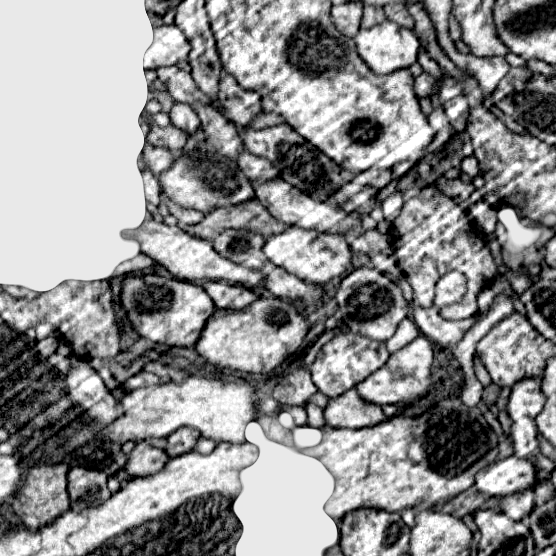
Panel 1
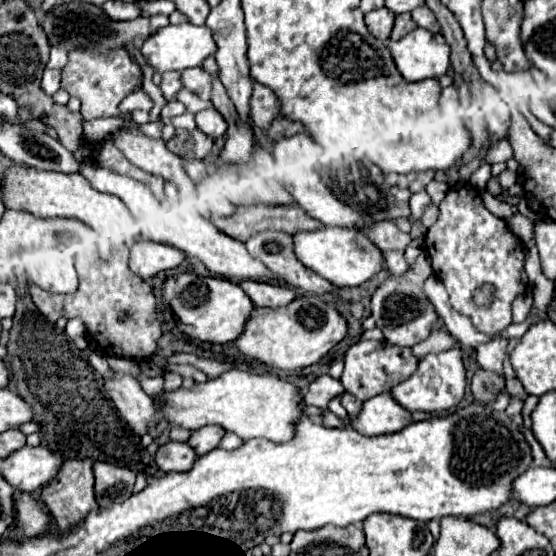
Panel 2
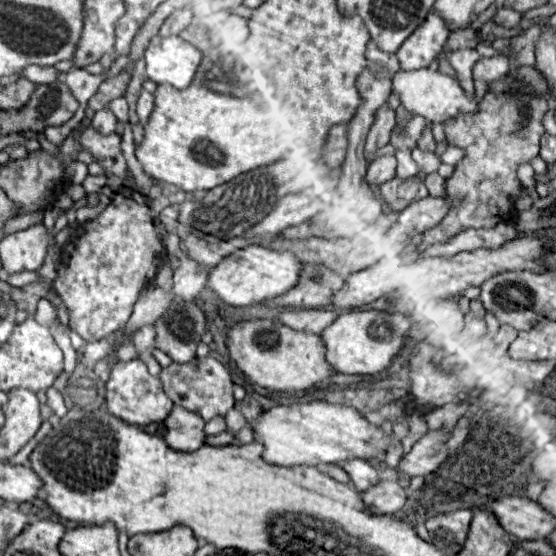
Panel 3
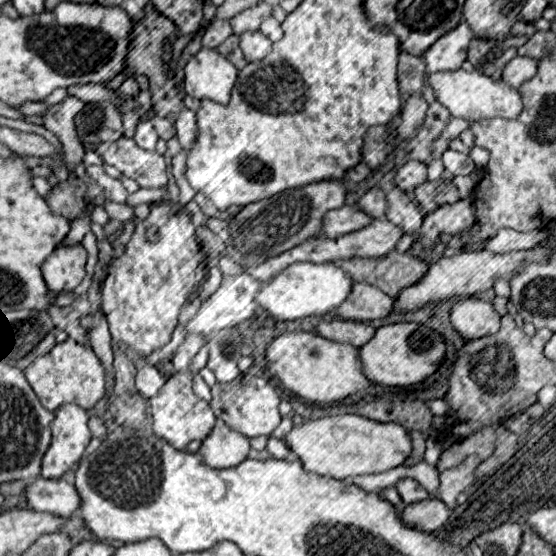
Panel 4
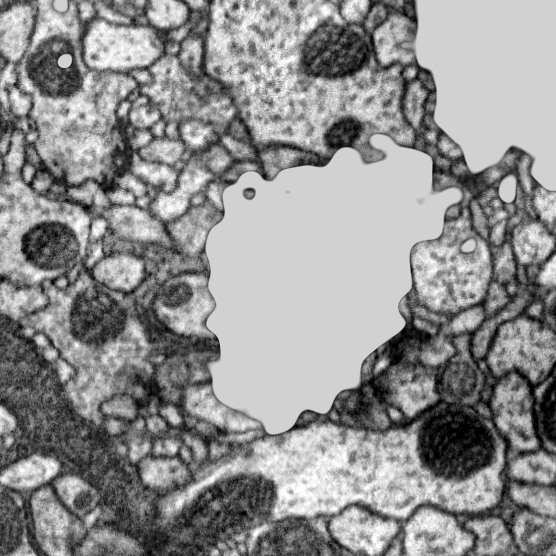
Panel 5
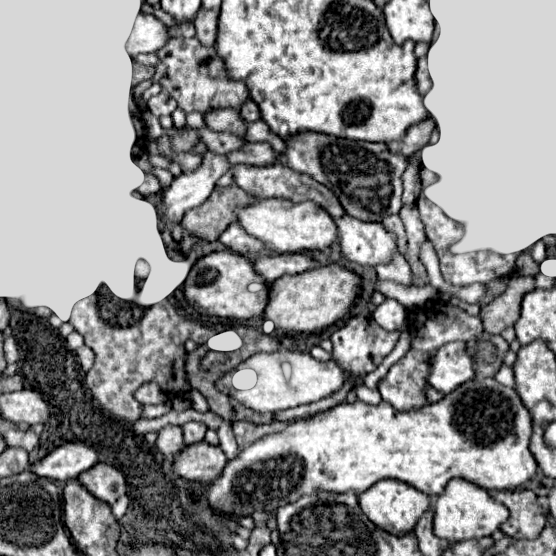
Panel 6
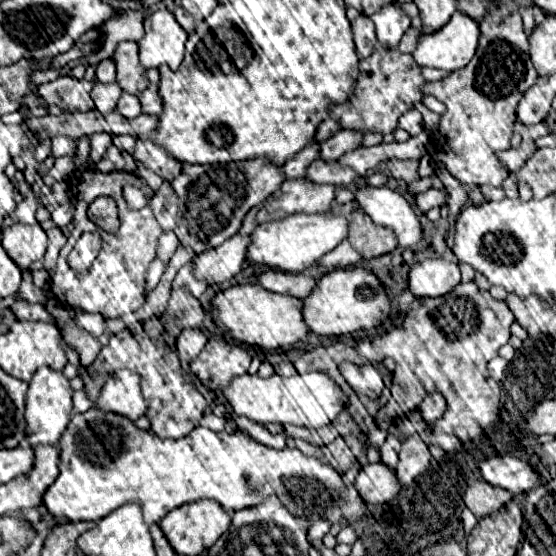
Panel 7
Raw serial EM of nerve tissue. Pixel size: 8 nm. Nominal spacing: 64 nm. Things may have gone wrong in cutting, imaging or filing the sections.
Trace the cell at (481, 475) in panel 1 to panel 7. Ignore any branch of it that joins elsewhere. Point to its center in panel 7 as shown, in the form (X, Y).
(0, 467)

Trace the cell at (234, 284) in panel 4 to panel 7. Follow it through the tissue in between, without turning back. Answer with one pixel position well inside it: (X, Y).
(216, 266)

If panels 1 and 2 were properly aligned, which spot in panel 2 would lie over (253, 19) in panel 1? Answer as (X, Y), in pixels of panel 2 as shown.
(284, 23)

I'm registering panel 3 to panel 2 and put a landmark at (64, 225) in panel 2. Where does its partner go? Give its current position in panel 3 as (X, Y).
(519, 282)

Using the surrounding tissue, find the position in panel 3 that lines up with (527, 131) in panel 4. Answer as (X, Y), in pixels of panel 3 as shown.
(495, 132)

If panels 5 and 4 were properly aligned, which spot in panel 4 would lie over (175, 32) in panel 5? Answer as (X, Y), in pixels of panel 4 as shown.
(431, 79)

